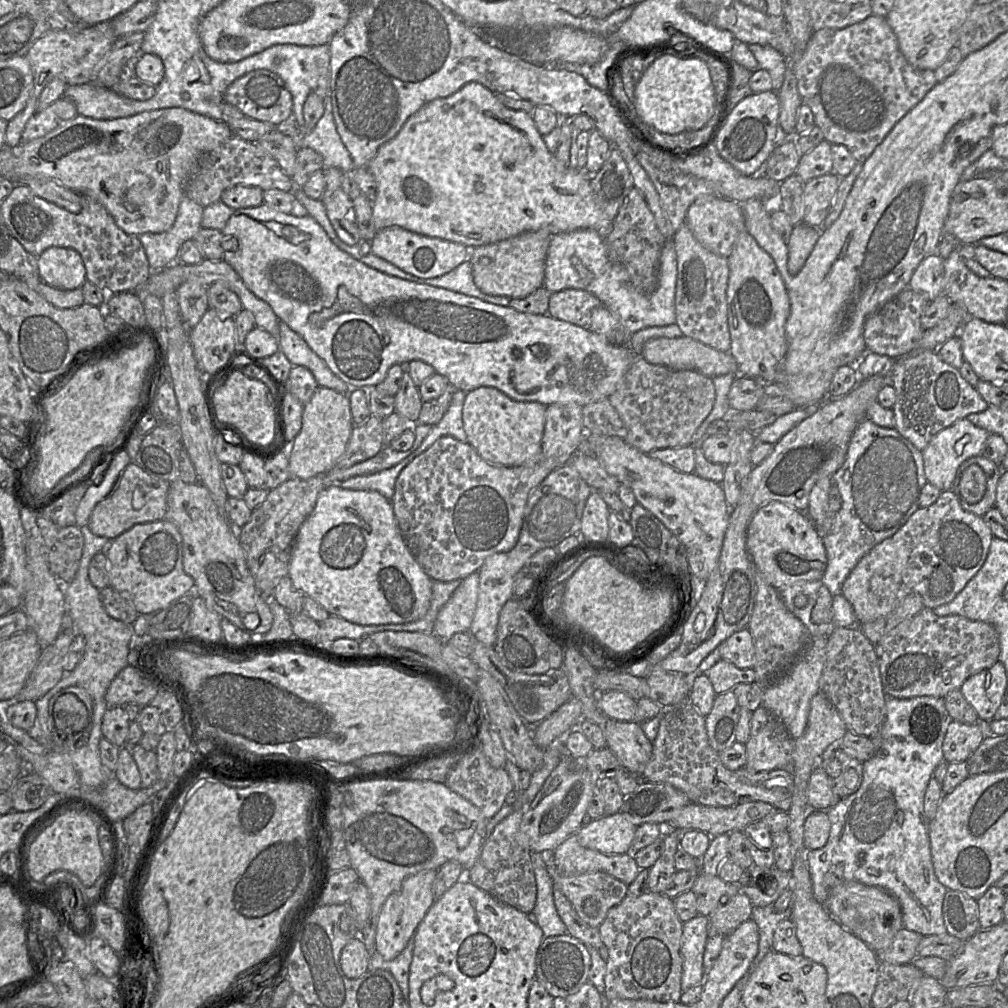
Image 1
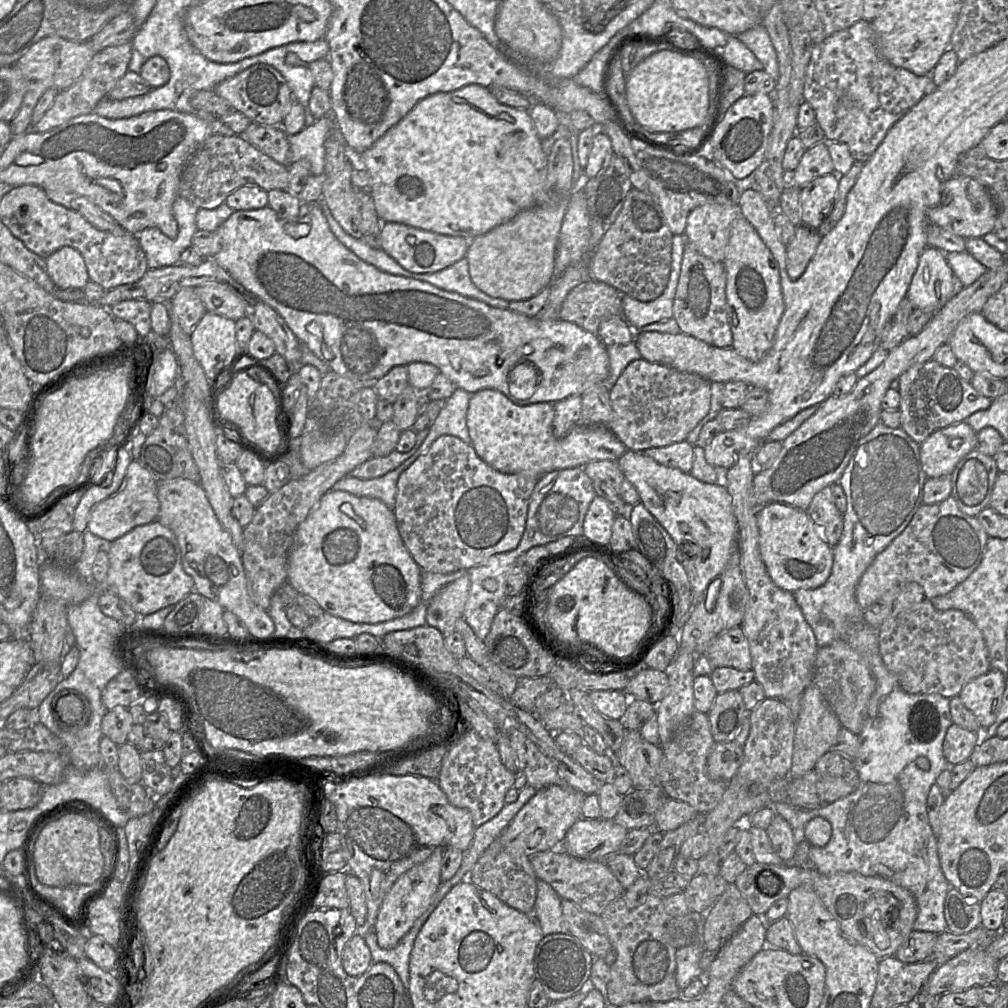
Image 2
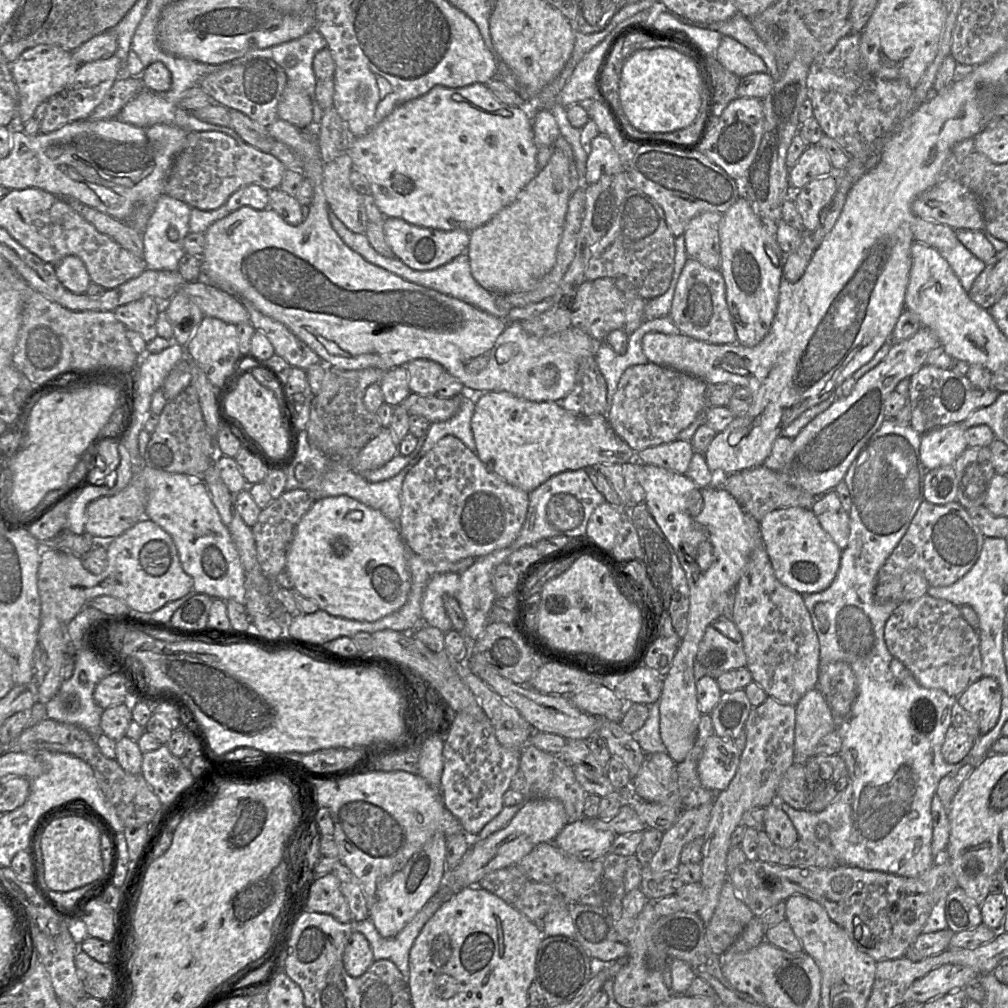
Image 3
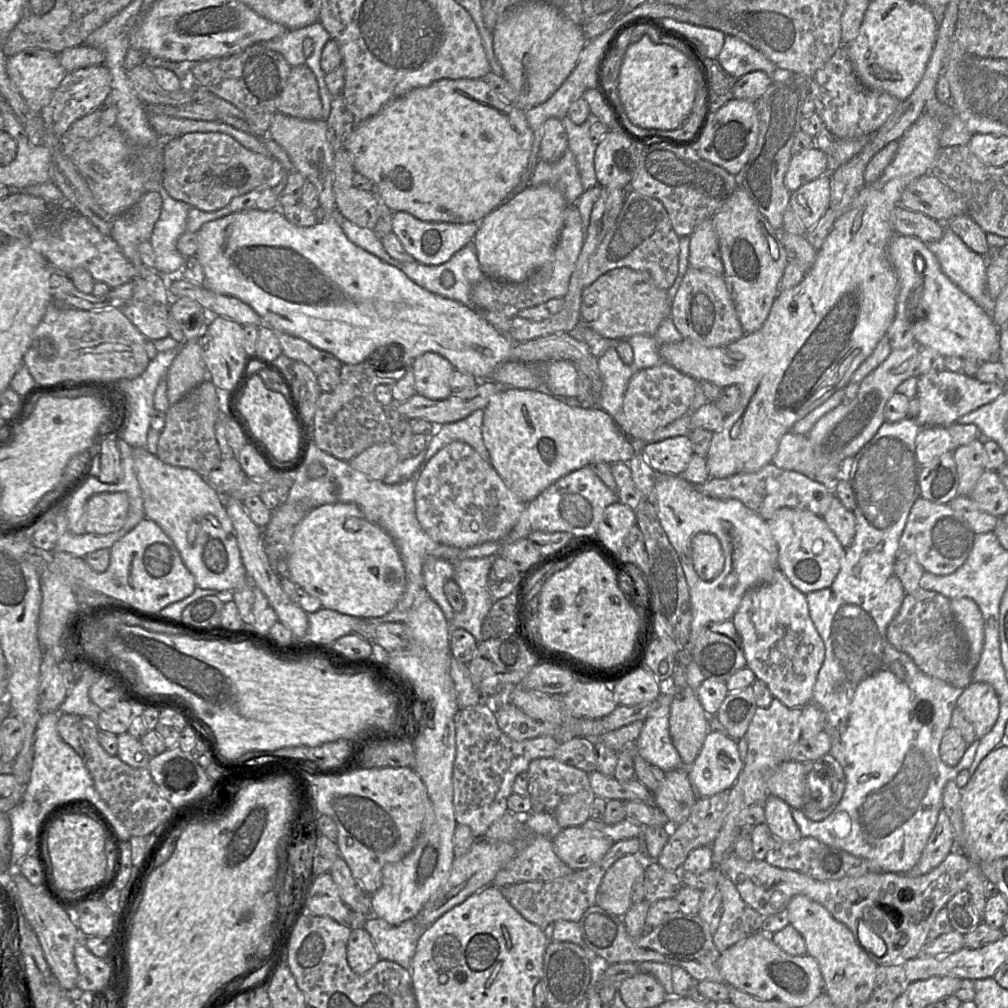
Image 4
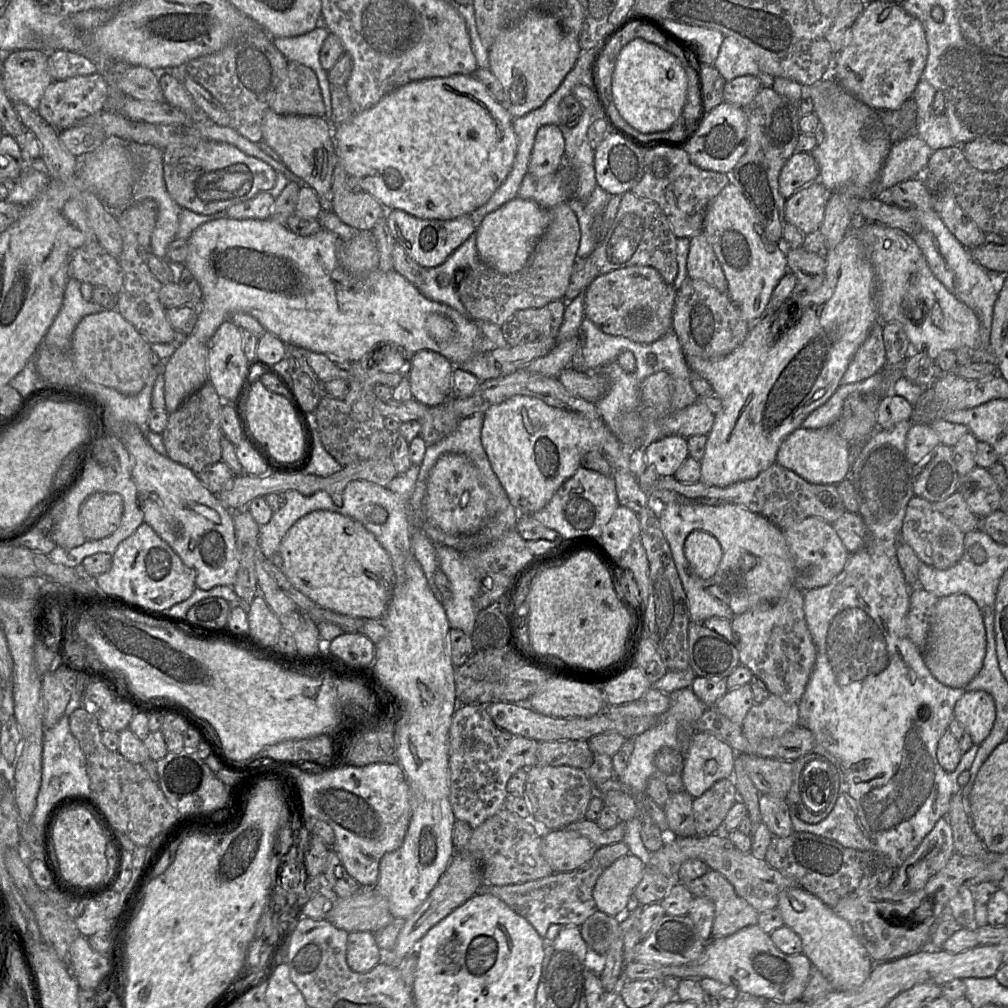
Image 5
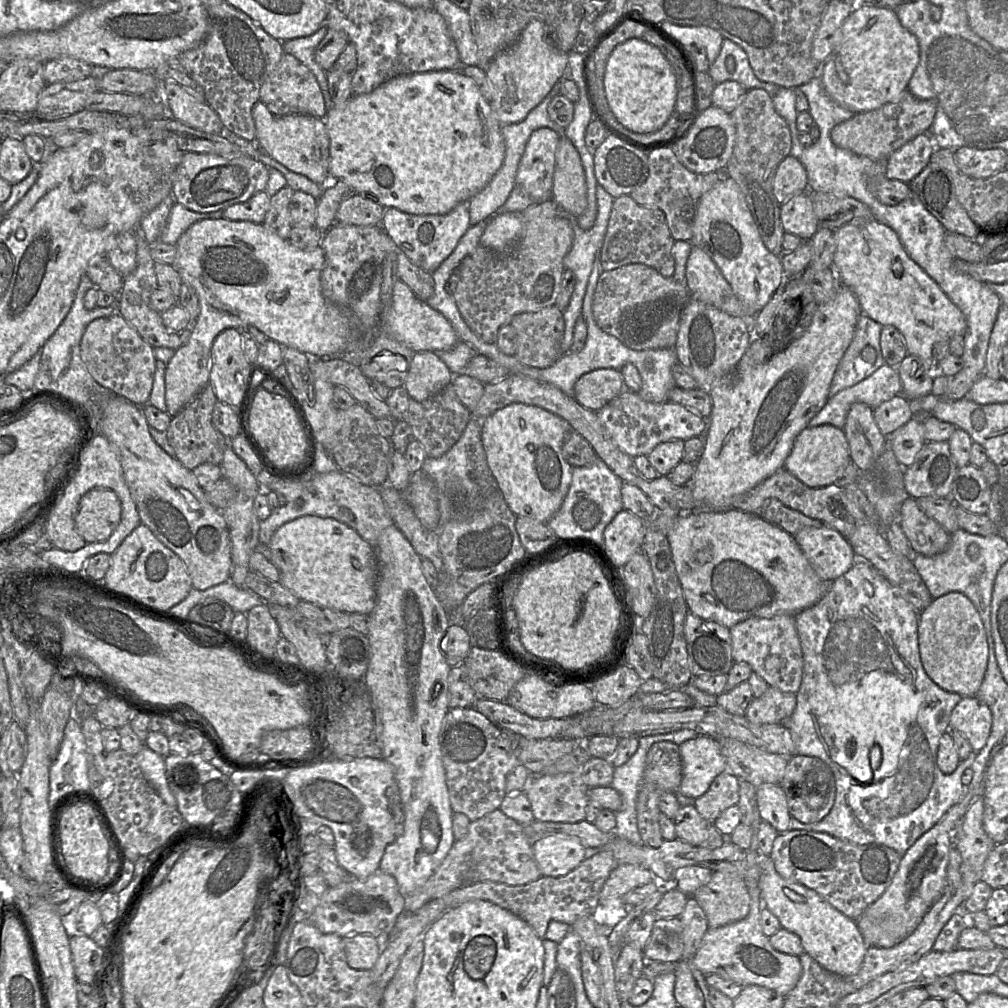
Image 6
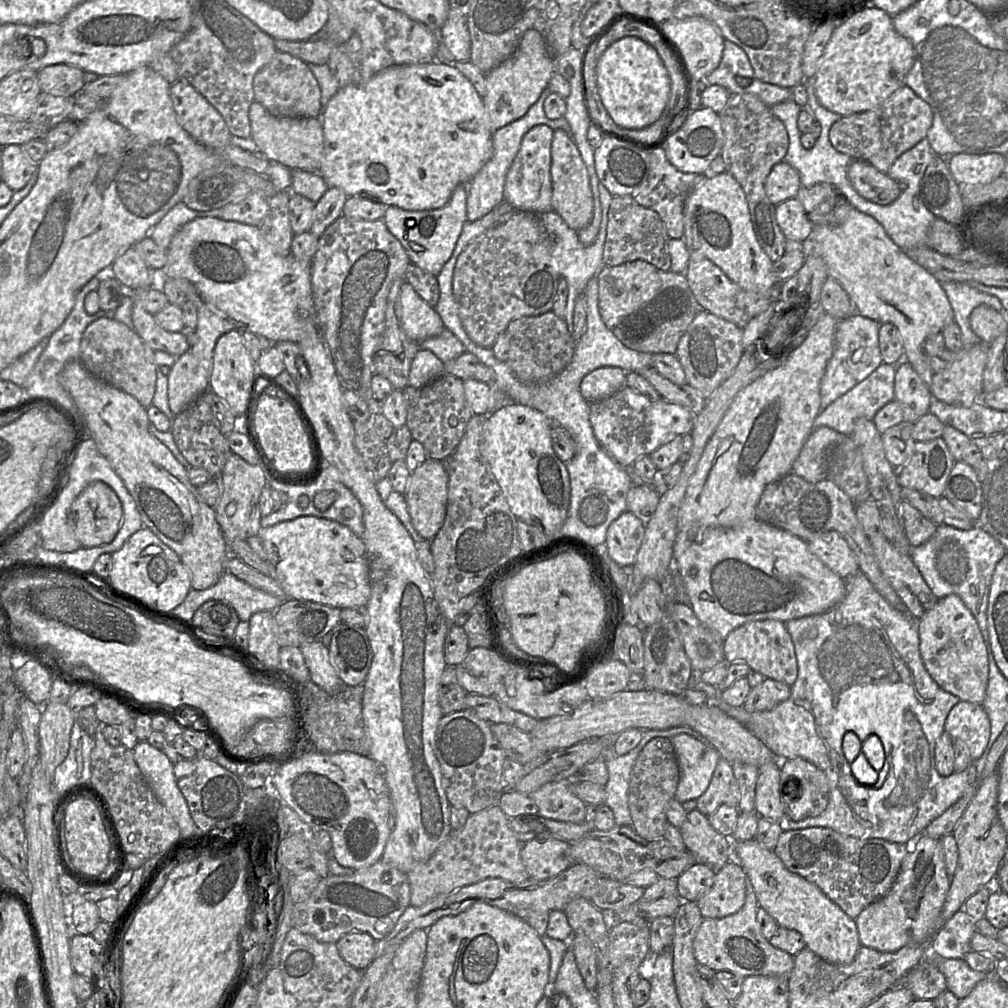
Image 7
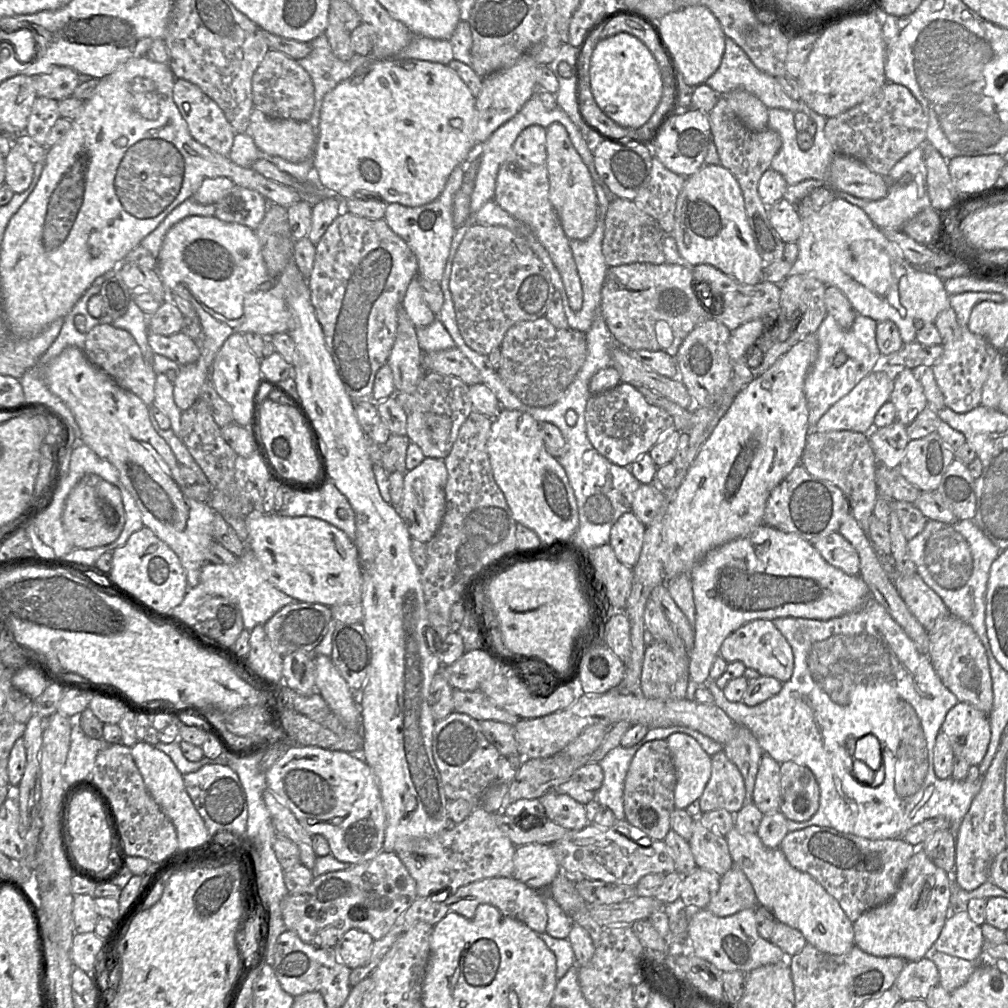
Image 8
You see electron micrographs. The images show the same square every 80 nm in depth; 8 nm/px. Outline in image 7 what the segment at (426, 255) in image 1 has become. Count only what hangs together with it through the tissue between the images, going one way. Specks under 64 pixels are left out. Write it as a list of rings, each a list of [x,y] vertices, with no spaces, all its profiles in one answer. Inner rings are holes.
[[[461,184],[454,189],[448,203],[439,209],[408,211],[397,206],[386,207],[383,221],[390,233],[401,243],[411,263],[435,277],[451,257],[467,222],[466,196],[467,184]]]

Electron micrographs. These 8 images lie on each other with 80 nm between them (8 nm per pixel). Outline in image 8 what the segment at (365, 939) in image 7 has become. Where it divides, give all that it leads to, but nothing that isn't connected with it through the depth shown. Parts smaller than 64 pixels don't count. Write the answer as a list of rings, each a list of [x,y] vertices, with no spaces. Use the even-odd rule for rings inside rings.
[[[359,929],[348,930],[334,947],[341,963],[350,970],[366,964],[372,953],[374,939]]]

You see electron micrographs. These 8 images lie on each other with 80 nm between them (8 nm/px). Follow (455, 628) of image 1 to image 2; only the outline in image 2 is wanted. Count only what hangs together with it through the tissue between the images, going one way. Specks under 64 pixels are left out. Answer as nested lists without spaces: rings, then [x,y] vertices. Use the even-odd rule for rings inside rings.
[[[469,571],[447,584],[431,599],[426,610],[426,625],[438,629],[444,637],[455,631],[455,623],[463,616],[469,596]]]

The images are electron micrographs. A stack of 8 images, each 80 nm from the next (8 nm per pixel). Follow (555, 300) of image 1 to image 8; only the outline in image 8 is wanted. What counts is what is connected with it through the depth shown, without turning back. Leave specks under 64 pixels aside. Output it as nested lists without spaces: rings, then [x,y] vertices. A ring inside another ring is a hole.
[[[635,262],[609,267],[602,286],[601,314],[616,342],[630,350],[662,351],[676,356],[687,335],[700,323],[713,318],[694,290],[692,267],[667,262],[659,265]]]

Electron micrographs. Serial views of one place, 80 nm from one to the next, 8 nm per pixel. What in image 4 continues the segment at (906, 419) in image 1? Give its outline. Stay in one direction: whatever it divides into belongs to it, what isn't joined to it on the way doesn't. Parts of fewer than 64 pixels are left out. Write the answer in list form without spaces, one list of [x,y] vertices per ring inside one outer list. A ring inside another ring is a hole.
[[[929,372],[917,379],[917,394],[919,400],[919,412],[917,417],[911,419],[921,427],[944,426],[954,424],[956,420],[979,407],[986,405],[1000,396],[1007,387],[1001,387],[994,383],[982,383],[963,372]]]

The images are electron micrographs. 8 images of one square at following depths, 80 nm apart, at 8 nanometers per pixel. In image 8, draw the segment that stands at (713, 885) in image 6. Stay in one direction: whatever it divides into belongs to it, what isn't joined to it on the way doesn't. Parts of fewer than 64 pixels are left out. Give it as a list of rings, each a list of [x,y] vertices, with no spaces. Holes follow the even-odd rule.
[[[734,866],[720,877],[719,890],[706,909],[718,917],[727,917],[757,906],[759,904],[752,884],[744,872]]]

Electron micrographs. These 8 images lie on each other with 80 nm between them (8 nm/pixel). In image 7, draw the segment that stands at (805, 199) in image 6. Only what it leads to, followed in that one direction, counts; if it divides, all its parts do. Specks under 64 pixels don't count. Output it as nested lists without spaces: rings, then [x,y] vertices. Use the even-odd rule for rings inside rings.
[[[796,197],[778,204],[775,214],[777,223],[786,239],[803,242],[809,237],[814,224]]]

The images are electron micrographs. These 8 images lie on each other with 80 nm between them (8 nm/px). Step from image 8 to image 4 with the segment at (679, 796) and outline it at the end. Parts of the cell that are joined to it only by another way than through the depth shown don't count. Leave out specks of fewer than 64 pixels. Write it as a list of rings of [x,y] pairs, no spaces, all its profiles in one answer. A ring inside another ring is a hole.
[[[710,730],[701,750],[688,766],[690,783],[699,798],[729,791],[743,767],[737,741],[722,730]]]

